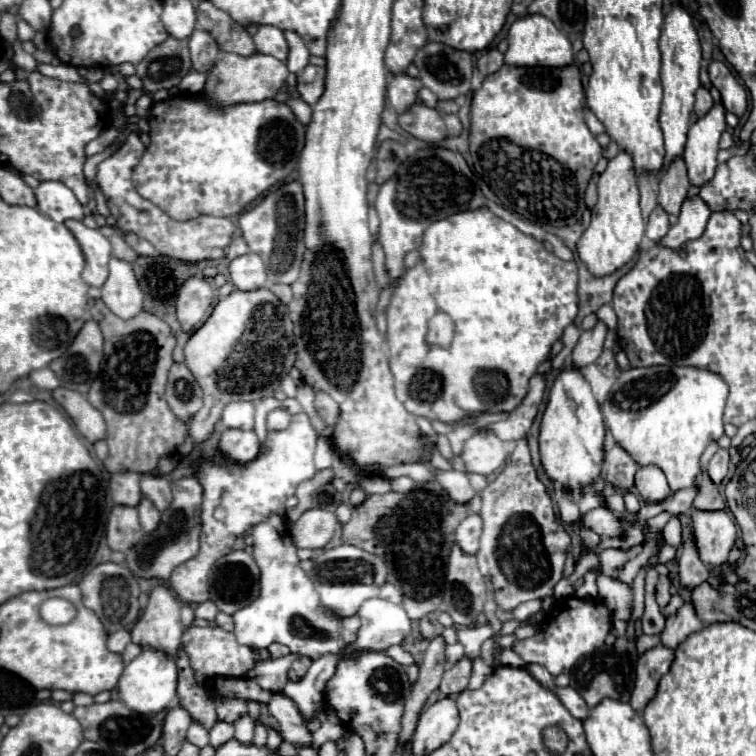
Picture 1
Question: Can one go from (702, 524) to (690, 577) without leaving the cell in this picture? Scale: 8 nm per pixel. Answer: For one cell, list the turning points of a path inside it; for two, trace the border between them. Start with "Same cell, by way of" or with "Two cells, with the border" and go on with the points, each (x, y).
Two cells, with the border (690, 533), (695, 537), (695, 544), (697, 545), (701, 560), (711, 568)

